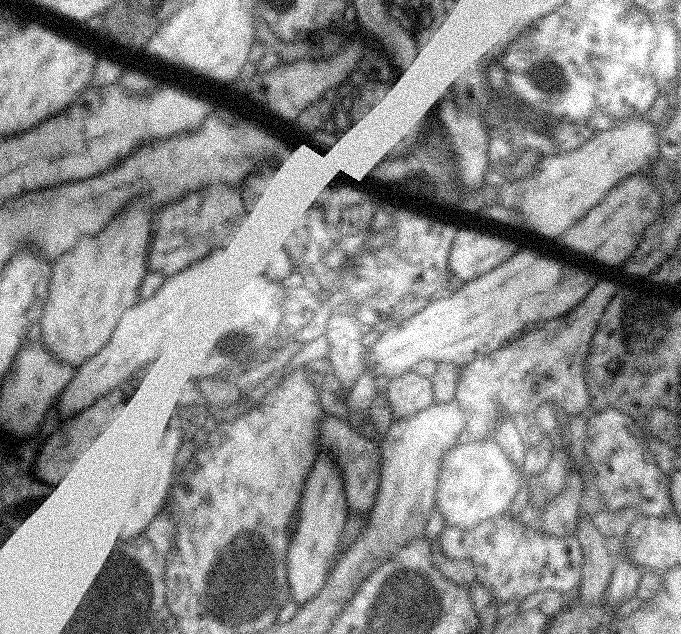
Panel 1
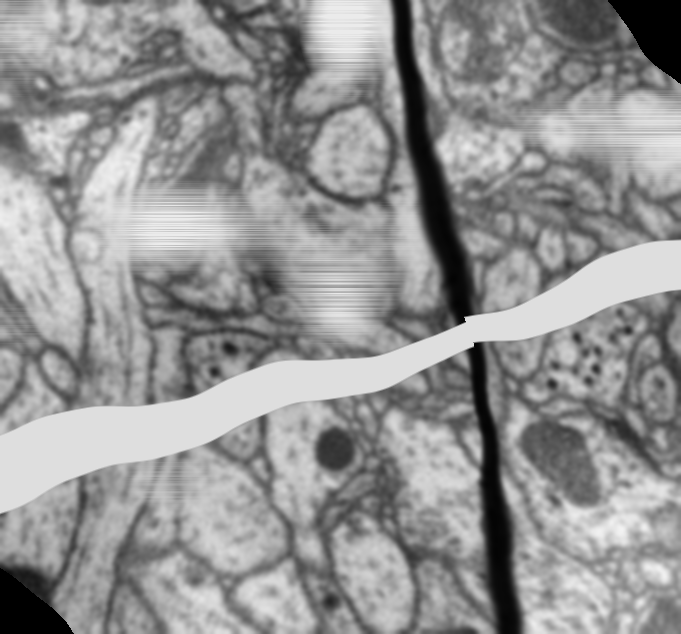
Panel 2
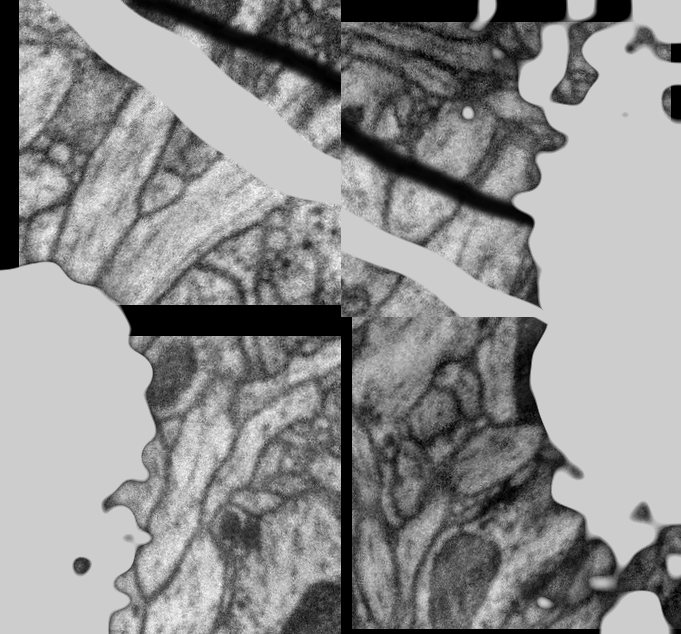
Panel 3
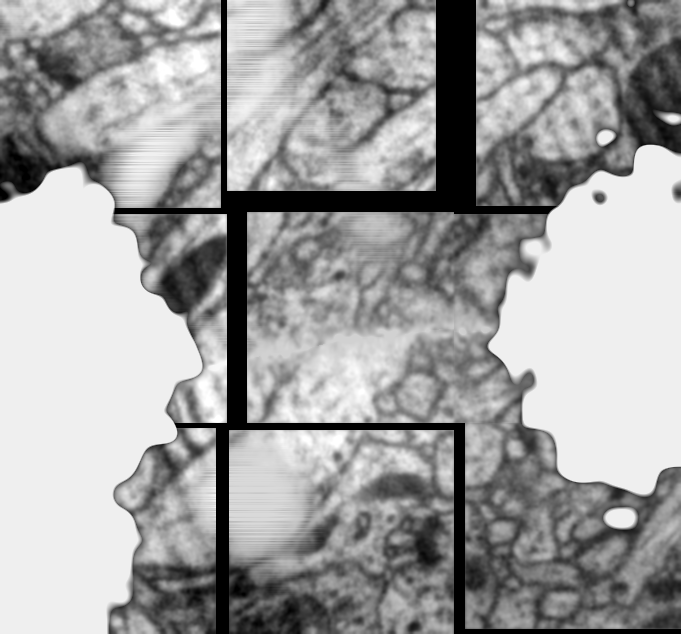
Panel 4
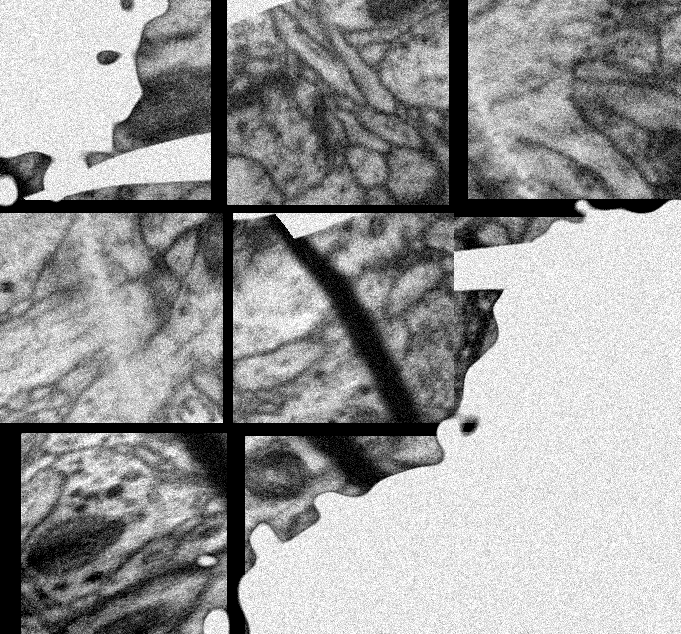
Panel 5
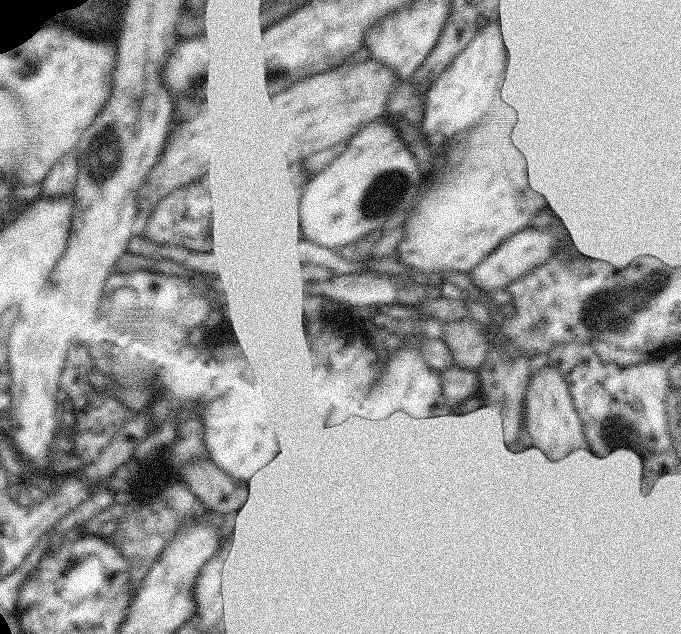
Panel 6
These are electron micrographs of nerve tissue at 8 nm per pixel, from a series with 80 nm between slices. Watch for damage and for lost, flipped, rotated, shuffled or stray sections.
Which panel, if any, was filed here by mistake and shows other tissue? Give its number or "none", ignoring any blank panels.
none

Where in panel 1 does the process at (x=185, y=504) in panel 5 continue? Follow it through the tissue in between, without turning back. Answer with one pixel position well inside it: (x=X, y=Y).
(x=517, y=561)

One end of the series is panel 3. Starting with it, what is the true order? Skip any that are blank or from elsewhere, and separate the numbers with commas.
3, 4, 1, 2, 6, 5

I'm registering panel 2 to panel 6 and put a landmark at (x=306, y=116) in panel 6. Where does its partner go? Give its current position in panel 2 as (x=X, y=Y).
(x=211, y=504)

